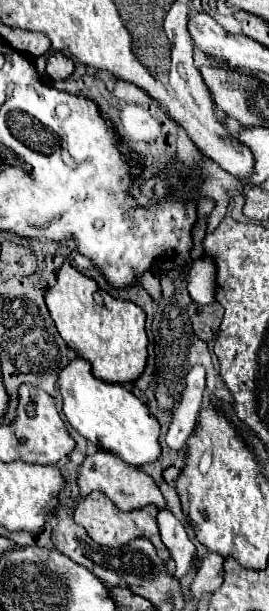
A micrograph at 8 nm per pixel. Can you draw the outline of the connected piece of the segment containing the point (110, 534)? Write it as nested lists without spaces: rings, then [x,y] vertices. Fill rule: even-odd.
[[[90,492],[86,498],[82,498],[76,508],[74,508],[74,522],[80,524],[82,528],[86,528],[88,536],[98,542],[100,546],[108,546],[108,548],[120,548],[124,544],[128,544],[130,540],[134,540],[136,536],[146,536],[152,540],[152,544],[158,550],[158,556],[166,562],[168,560],[168,548],[164,546],[164,542],[160,540],[160,530],[158,530],[158,522],[156,522],[156,512],[158,508],[154,504],[144,506],[140,510],[132,510],[132,512],[122,512],[114,506],[114,502],[110,502],[110,498],[106,498],[106,494],[102,492]]]

